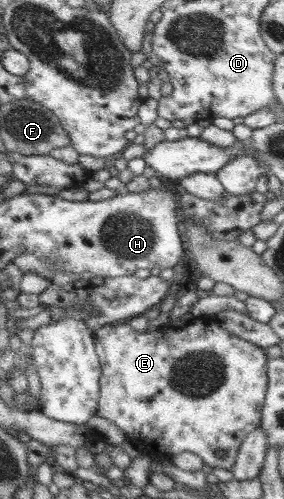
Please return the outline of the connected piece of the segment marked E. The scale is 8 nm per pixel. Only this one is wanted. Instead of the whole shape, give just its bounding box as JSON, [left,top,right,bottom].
[93,320,268,471]

